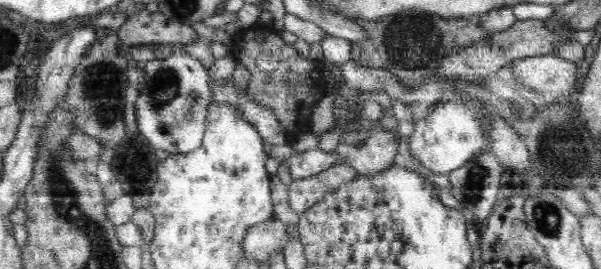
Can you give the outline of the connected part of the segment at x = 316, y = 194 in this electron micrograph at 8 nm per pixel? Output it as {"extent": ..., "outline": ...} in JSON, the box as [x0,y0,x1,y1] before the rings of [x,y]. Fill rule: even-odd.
{"extent":[288,163,358,213],"outline":[[[344,163],[322,171],[318,175],[293,180],[288,185],[290,208],[298,213],[306,211],[326,192],[333,190],[338,184],[351,180],[356,174],[358,173],[350,165]]]}

